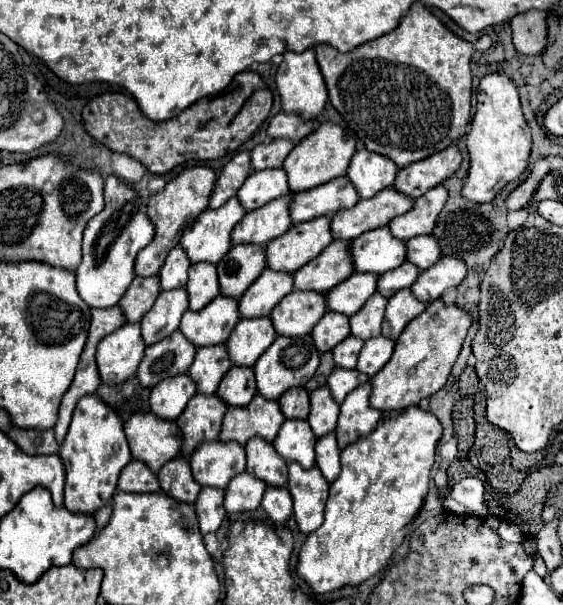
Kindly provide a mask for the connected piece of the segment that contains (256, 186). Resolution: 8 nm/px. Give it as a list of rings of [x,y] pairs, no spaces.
[[[266,169],[266,171],[254,171],[242,189],[238,191],[238,199],[242,201],[246,211],[258,209],[266,203],[270,203],[276,197],[282,197],[290,191],[288,187],[288,175],[284,169]]]

